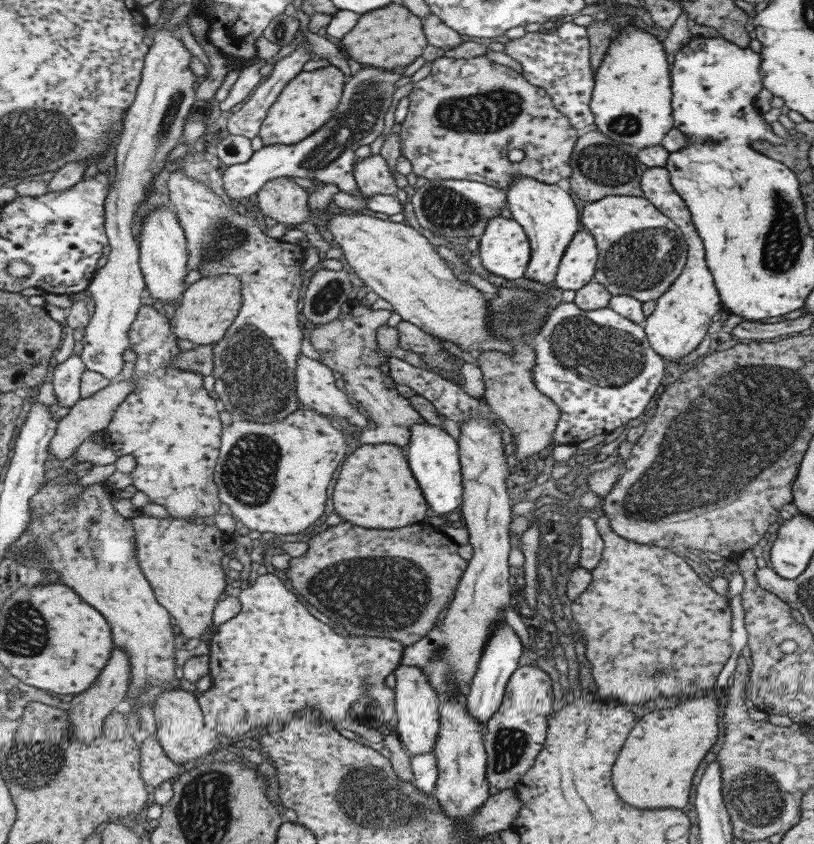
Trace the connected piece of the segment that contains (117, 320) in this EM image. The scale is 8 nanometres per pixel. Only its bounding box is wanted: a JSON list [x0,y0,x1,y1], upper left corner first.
[80,30,197,380]

